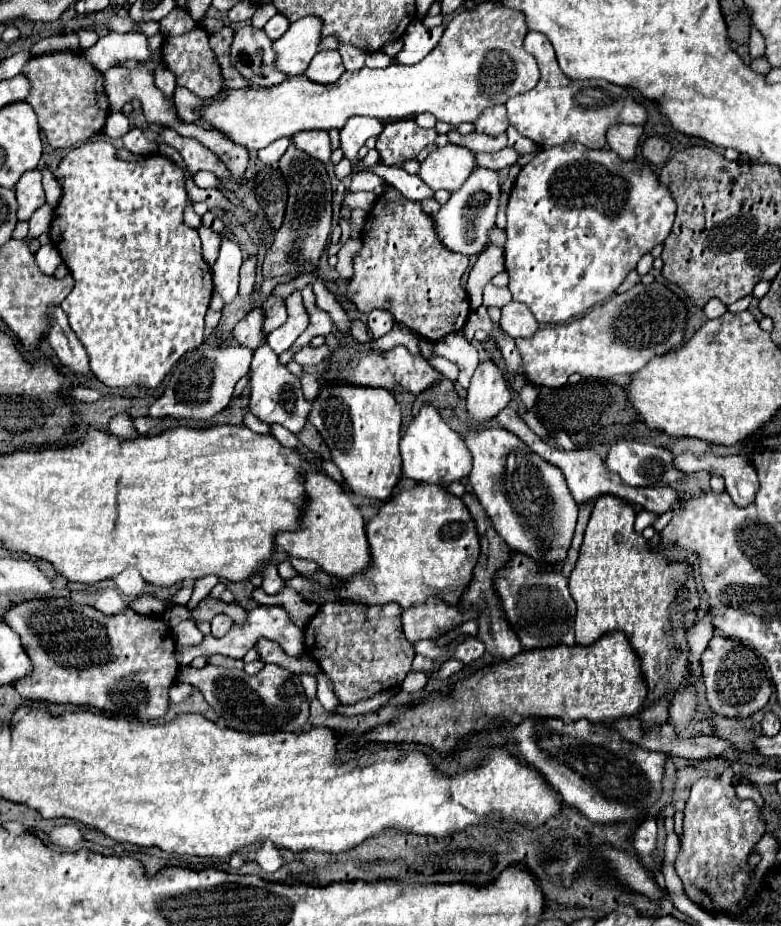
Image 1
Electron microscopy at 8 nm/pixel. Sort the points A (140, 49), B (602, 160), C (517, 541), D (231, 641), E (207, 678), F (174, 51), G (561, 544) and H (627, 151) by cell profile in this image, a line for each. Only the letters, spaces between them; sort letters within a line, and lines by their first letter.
A
B
C G
D
E
F
H

